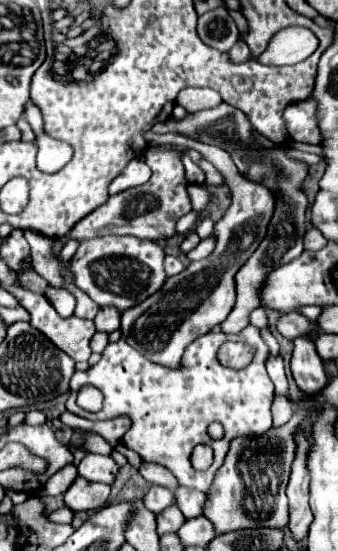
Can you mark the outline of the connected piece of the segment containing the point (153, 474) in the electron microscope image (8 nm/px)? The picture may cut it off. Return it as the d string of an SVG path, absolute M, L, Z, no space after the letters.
M142 462L140 474L142 474L148 482L160 484L160 486L170 488L170 490L176 490L176 488L180 486L178 480L176 480L164 466L158 466L158 464L146 464L146 462Z

